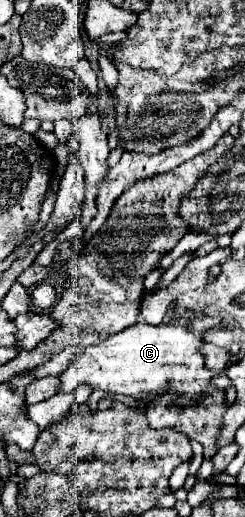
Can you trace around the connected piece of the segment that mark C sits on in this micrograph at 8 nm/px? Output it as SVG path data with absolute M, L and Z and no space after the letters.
M202 318L190 324L184 324L184 320L172 320L162 326L138 322L130 328L124 328L122 332L110 334L96 344L86 346L84 354L74 356L72 364L58 374L58 392L74 392L76 386L84 382L94 390L102 390L116 398L140 398L146 392L158 390L198 394L210 386L210 380L214 376L222 374L206 370L202 354L198 352L204 330L214 328L216 324L216 318Z

